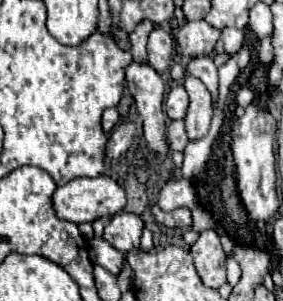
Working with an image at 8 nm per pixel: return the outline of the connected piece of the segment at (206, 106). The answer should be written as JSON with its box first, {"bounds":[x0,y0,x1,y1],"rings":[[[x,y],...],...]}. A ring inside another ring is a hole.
{"bounds":[184,75,212,139],"rings":[[[188,75],[184,79],[184,89],[190,95],[190,107],[188,107],[188,113],[184,117],[186,133],[190,139],[200,139],[210,129],[212,97],[210,97],[210,91],[206,89],[206,85],[192,75]]]}

